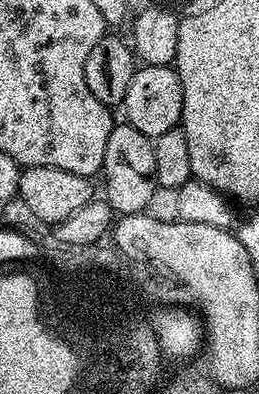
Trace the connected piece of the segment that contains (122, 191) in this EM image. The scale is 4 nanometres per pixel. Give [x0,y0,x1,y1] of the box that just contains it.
[100,122,159,216]

